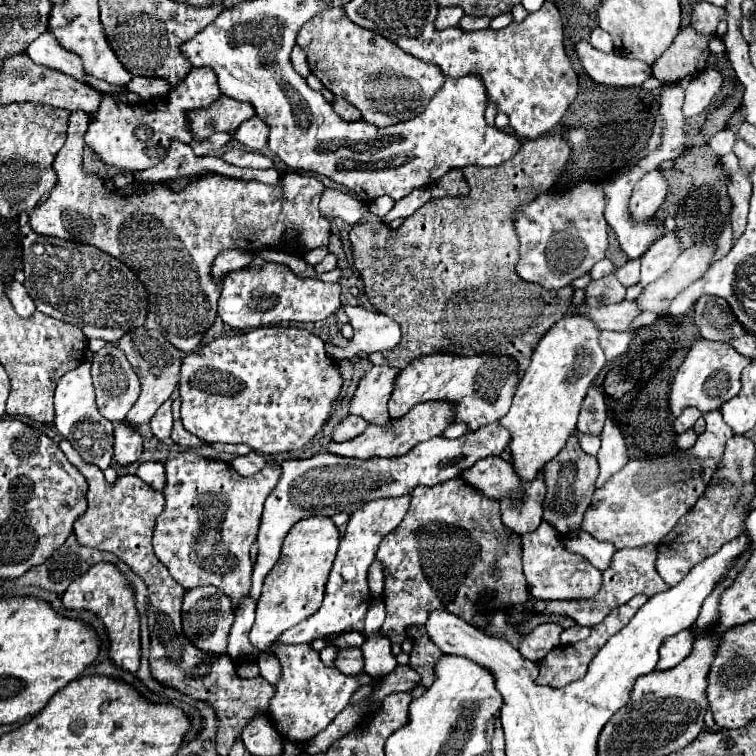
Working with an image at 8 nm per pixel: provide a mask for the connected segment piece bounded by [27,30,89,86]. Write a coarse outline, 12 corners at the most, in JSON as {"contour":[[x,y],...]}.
{"contour":[[51,30],[35,38],[27,56],[89,86],[81,56],[65,50]]}

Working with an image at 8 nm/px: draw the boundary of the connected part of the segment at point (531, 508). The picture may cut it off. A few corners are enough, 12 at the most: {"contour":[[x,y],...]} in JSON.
{"contour":[[543,478],[525,486],[523,506],[503,508],[501,520],[517,534],[533,532],[543,520]]}

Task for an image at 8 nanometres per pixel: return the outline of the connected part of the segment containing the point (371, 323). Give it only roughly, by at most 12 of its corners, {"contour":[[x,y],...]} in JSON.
{"contour":[[347,306],[353,340],[325,345],[337,360],[389,350],[399,342],[397,322],[363,306]]}

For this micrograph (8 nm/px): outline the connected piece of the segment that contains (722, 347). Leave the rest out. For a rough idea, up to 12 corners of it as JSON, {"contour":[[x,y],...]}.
{"contour":[[699,338],[669,394],[687,406],[717,410],[741,388],[751,362],[731,344]]}

